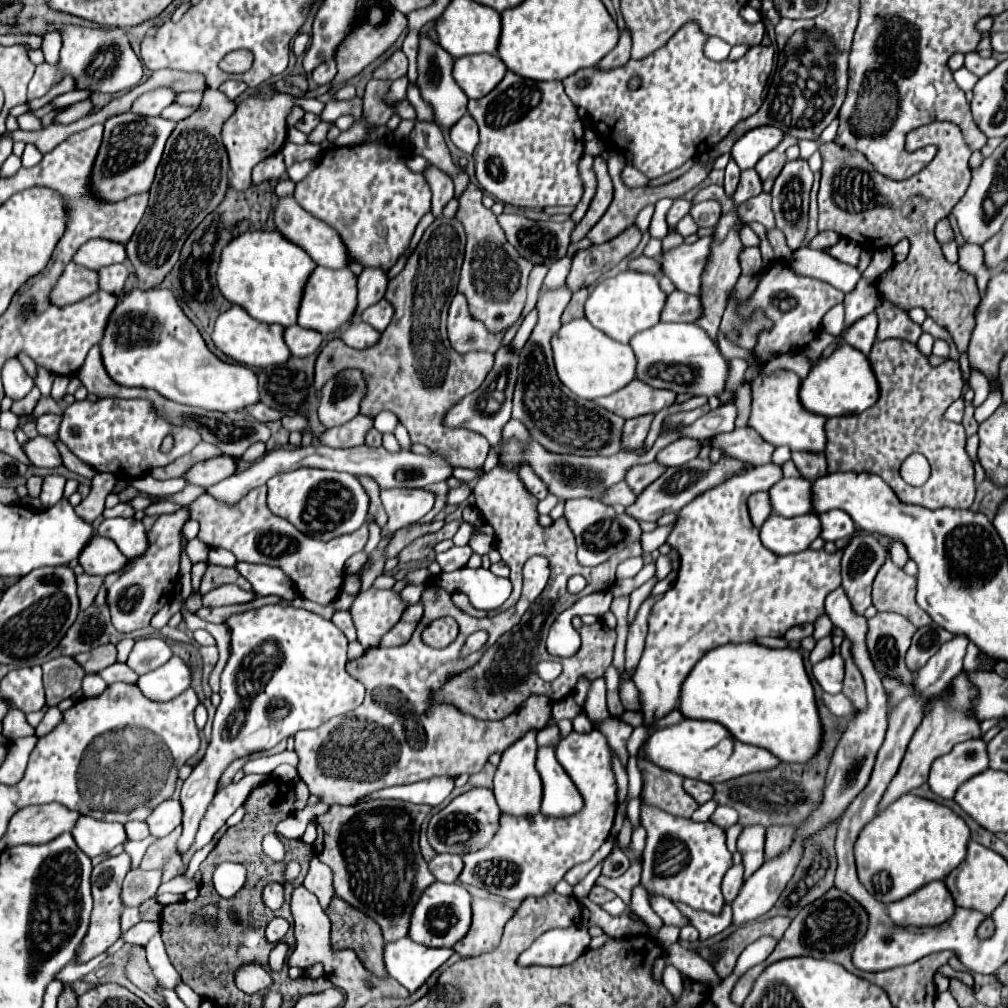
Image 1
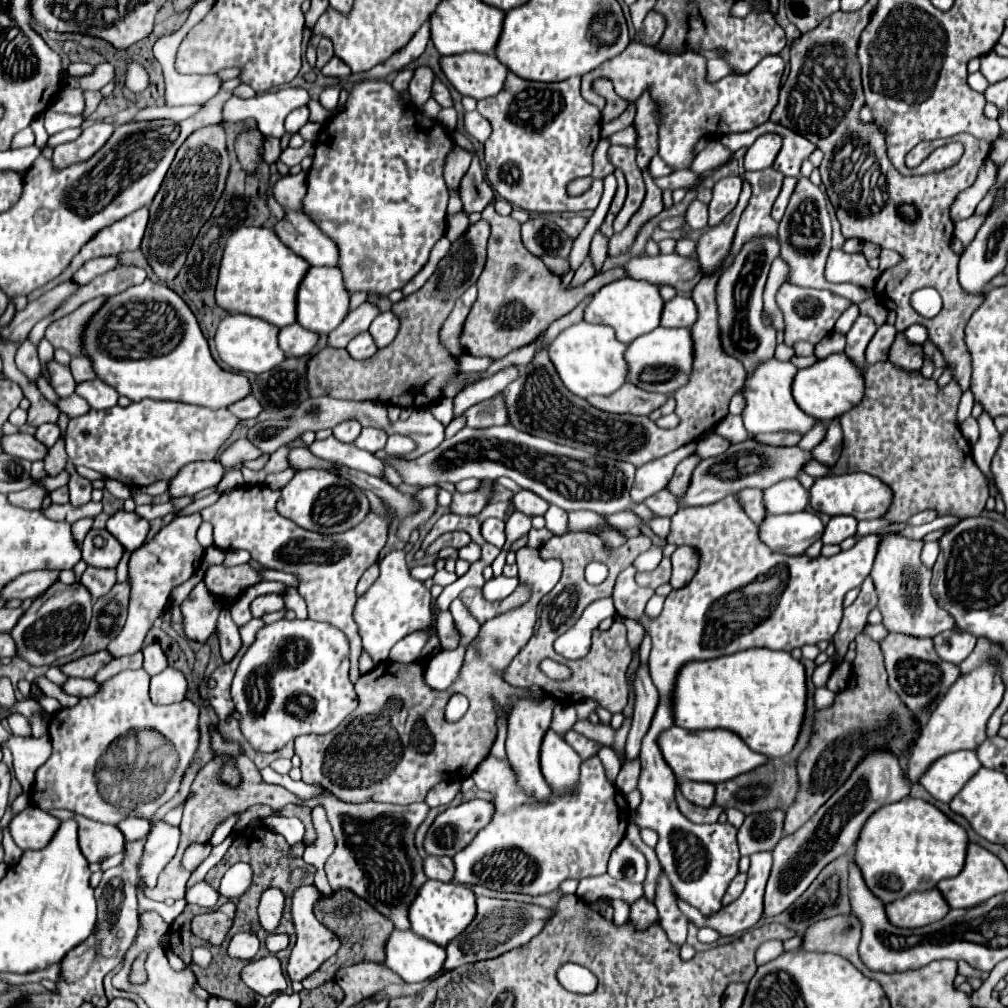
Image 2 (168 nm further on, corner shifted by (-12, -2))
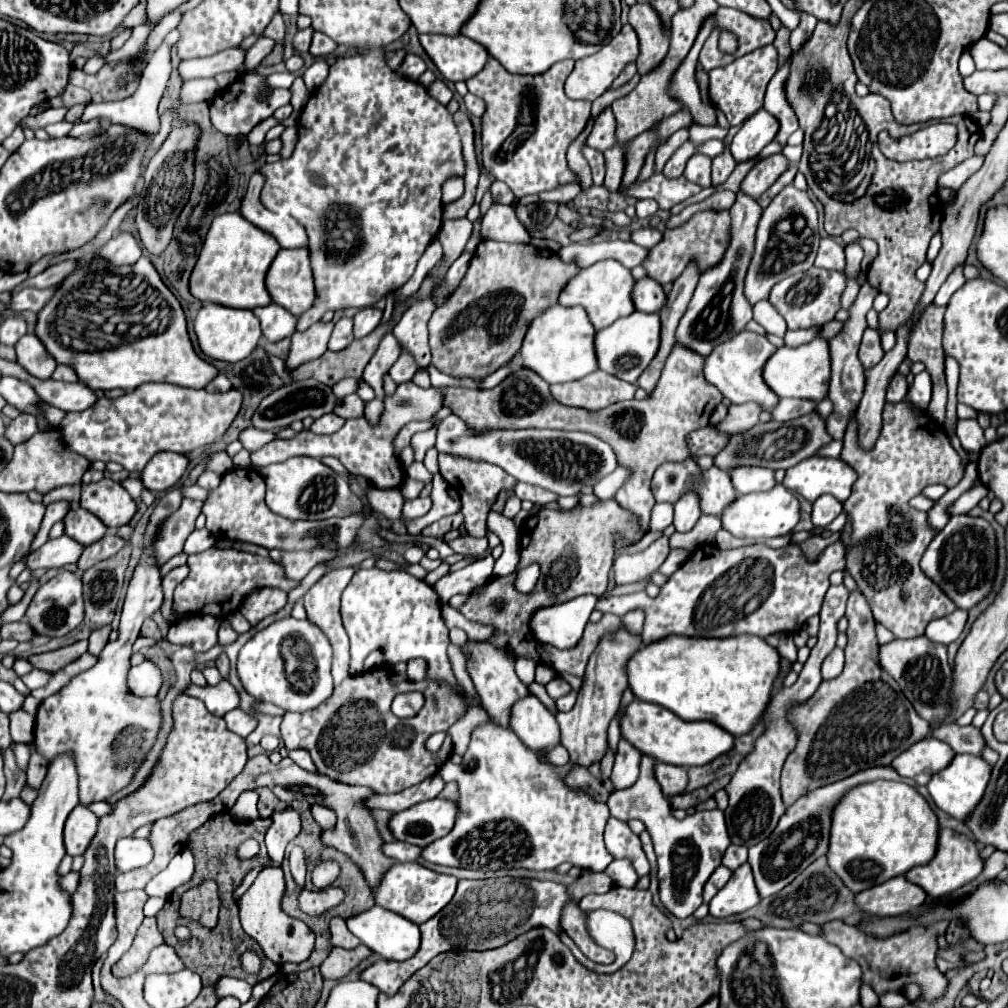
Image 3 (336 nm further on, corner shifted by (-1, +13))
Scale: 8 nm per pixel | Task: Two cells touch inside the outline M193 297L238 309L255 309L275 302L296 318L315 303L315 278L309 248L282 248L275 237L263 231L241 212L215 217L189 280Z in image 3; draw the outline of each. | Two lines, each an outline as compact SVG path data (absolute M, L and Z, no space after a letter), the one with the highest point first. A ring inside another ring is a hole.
M225 212L215 217L189 280L193 297L201 302L219 303L238 309L269 305L271 294L266 286L269 267L282 249L275 237L263 231L241 212Z
M282 248L273 260L266 275L266 286L272 302L281 305L296 318L308 312L315 303L315 278L311 267L309 248Z

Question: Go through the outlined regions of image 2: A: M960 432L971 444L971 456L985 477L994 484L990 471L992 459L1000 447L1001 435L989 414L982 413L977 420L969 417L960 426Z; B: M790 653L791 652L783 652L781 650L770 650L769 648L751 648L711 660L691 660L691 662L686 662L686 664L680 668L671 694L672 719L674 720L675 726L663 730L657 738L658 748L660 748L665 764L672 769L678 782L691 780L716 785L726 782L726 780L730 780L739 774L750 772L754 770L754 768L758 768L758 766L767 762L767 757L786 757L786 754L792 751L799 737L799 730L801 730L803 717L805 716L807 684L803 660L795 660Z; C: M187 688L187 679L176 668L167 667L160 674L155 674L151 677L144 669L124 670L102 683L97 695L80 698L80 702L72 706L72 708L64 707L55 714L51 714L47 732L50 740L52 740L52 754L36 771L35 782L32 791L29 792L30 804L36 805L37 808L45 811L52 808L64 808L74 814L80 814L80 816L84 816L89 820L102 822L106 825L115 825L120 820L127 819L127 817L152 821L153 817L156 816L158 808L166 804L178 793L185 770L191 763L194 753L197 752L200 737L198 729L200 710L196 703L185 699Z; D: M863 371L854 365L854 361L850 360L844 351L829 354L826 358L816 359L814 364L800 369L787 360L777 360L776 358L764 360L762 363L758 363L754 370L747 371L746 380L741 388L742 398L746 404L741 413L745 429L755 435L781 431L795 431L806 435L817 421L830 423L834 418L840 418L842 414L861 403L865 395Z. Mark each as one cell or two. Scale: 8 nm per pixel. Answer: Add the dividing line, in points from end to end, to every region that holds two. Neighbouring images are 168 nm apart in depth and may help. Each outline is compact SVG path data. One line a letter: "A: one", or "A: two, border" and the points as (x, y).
A: two, border (977, 420), (979, 436), (971, 445)
B: two, border (675, 726), (691, 730), (728, 729), (748, 747), (762, 753), (766, 757)
C: two, border (151, 677), (148, 683), (148, 696), (155, 704), (169, 704), (184, 699)
D: two, border (797, 369), (791, 380), (793, 401), (816, 421)

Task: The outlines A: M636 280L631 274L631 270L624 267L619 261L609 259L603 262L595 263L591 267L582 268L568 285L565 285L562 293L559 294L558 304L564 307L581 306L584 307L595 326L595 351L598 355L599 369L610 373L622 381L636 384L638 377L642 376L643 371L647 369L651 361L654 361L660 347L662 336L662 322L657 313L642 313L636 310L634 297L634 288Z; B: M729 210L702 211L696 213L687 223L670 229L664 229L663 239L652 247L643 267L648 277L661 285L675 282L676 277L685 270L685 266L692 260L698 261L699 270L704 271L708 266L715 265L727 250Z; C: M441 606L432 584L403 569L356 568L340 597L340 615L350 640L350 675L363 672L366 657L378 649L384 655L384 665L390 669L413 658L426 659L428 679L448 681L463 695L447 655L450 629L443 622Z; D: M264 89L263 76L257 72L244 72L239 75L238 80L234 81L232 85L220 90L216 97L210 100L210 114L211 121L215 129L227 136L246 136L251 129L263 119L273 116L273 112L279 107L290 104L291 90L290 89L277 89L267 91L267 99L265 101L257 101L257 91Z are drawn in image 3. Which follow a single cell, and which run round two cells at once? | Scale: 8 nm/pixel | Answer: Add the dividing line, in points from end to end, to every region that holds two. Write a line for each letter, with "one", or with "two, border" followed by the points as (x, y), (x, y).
A: two, border (636, 310), (626, 316), (619, 317), (610, 325), (597, 331)
B: one
C: one
D: one

